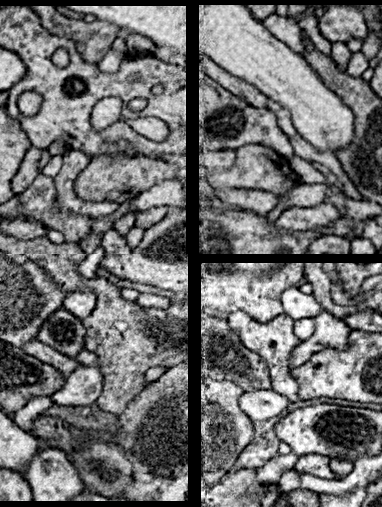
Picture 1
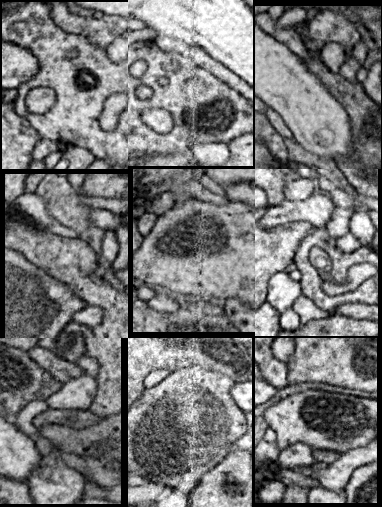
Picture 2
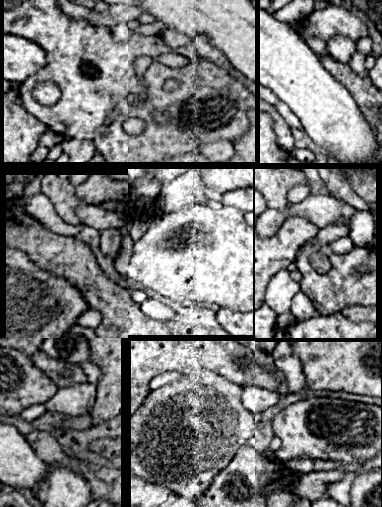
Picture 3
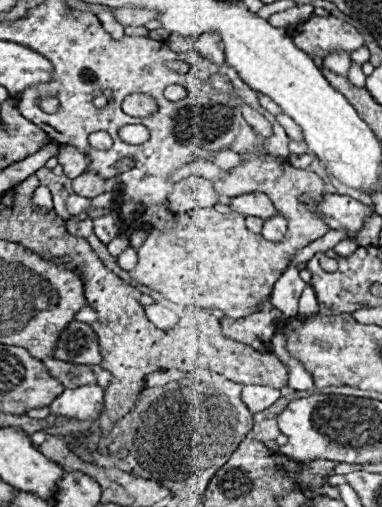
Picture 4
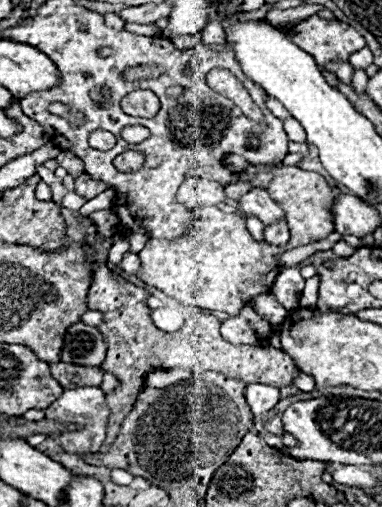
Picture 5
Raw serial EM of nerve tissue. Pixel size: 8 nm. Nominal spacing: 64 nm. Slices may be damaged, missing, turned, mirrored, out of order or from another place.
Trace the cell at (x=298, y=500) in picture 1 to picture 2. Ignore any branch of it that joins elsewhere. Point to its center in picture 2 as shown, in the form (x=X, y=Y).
(x=296, y=498)

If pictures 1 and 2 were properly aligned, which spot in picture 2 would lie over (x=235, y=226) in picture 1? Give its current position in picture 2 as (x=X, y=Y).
(x=233, y=214)

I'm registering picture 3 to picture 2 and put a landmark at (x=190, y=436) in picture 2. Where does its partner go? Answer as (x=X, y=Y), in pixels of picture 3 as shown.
(x=196, y=439)

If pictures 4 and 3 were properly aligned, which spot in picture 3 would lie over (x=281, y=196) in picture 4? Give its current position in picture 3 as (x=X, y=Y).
(x=275, y=195)

